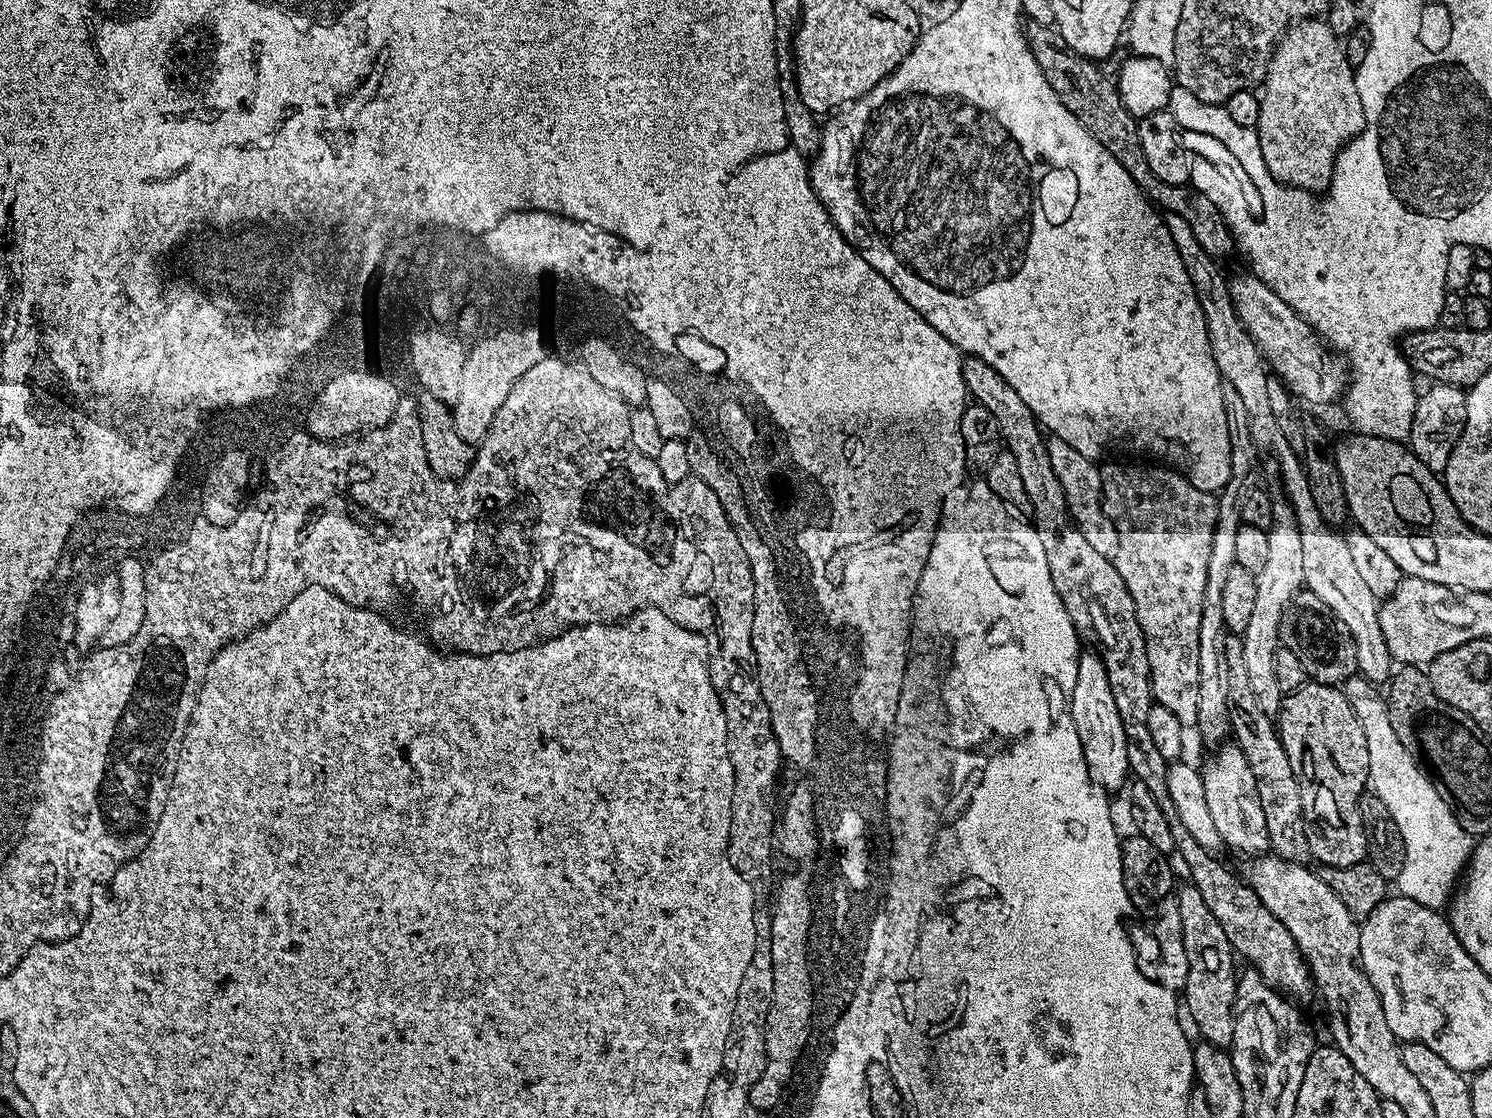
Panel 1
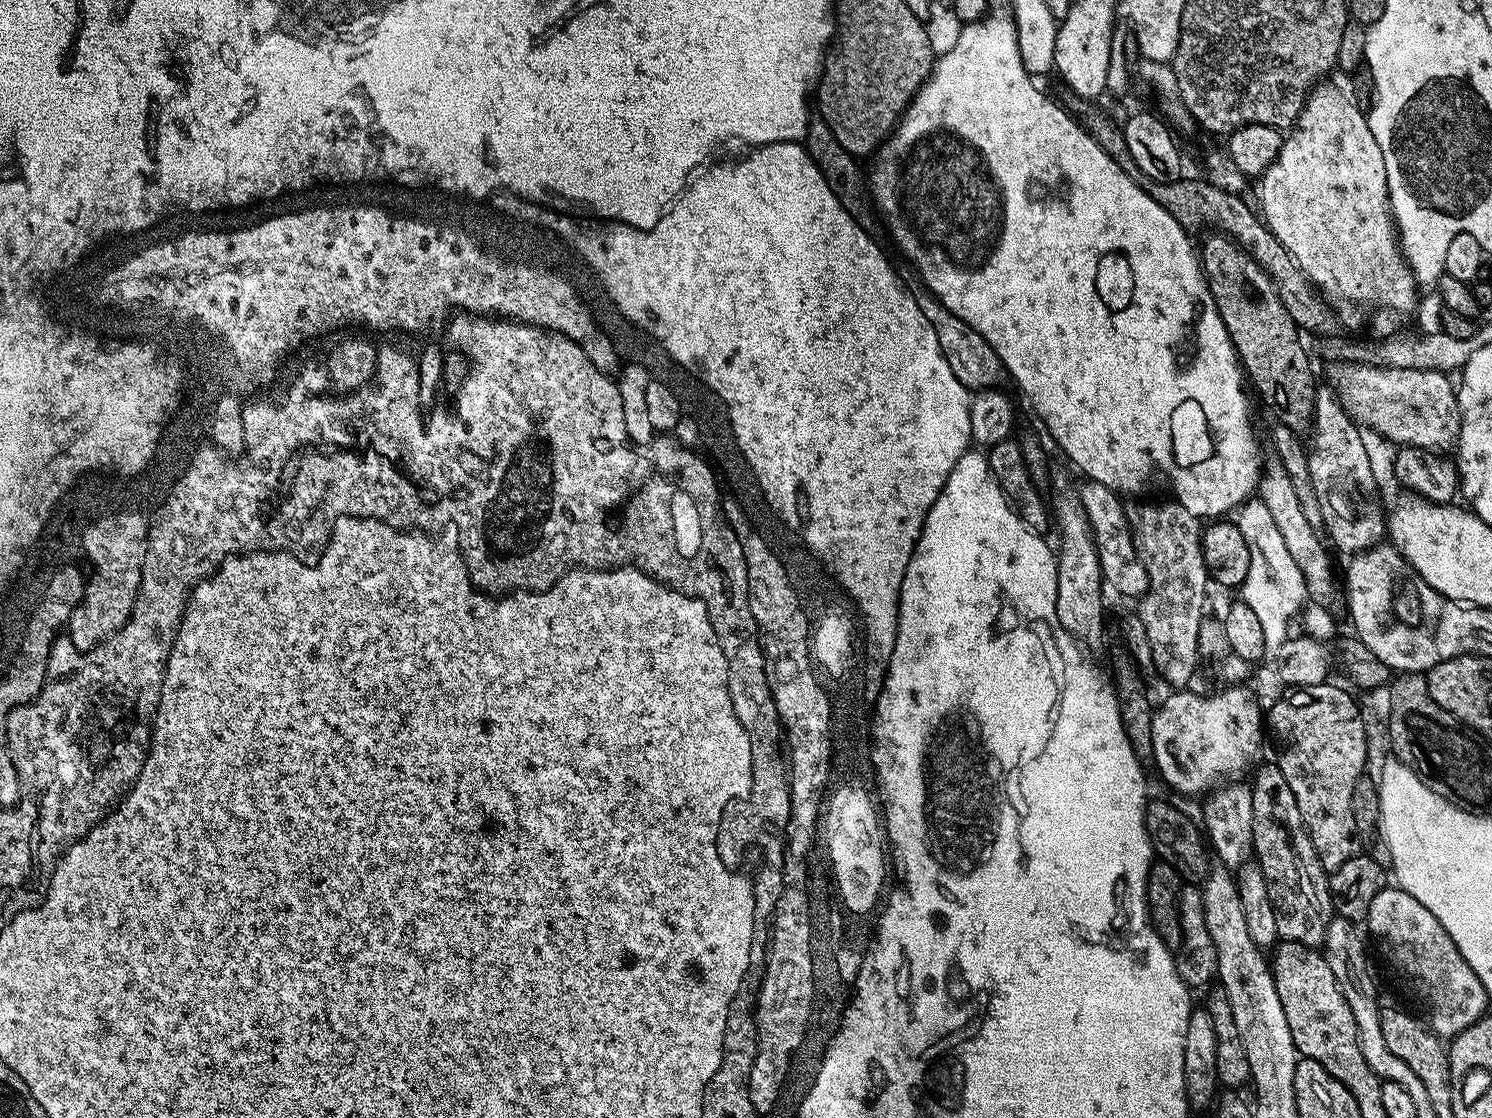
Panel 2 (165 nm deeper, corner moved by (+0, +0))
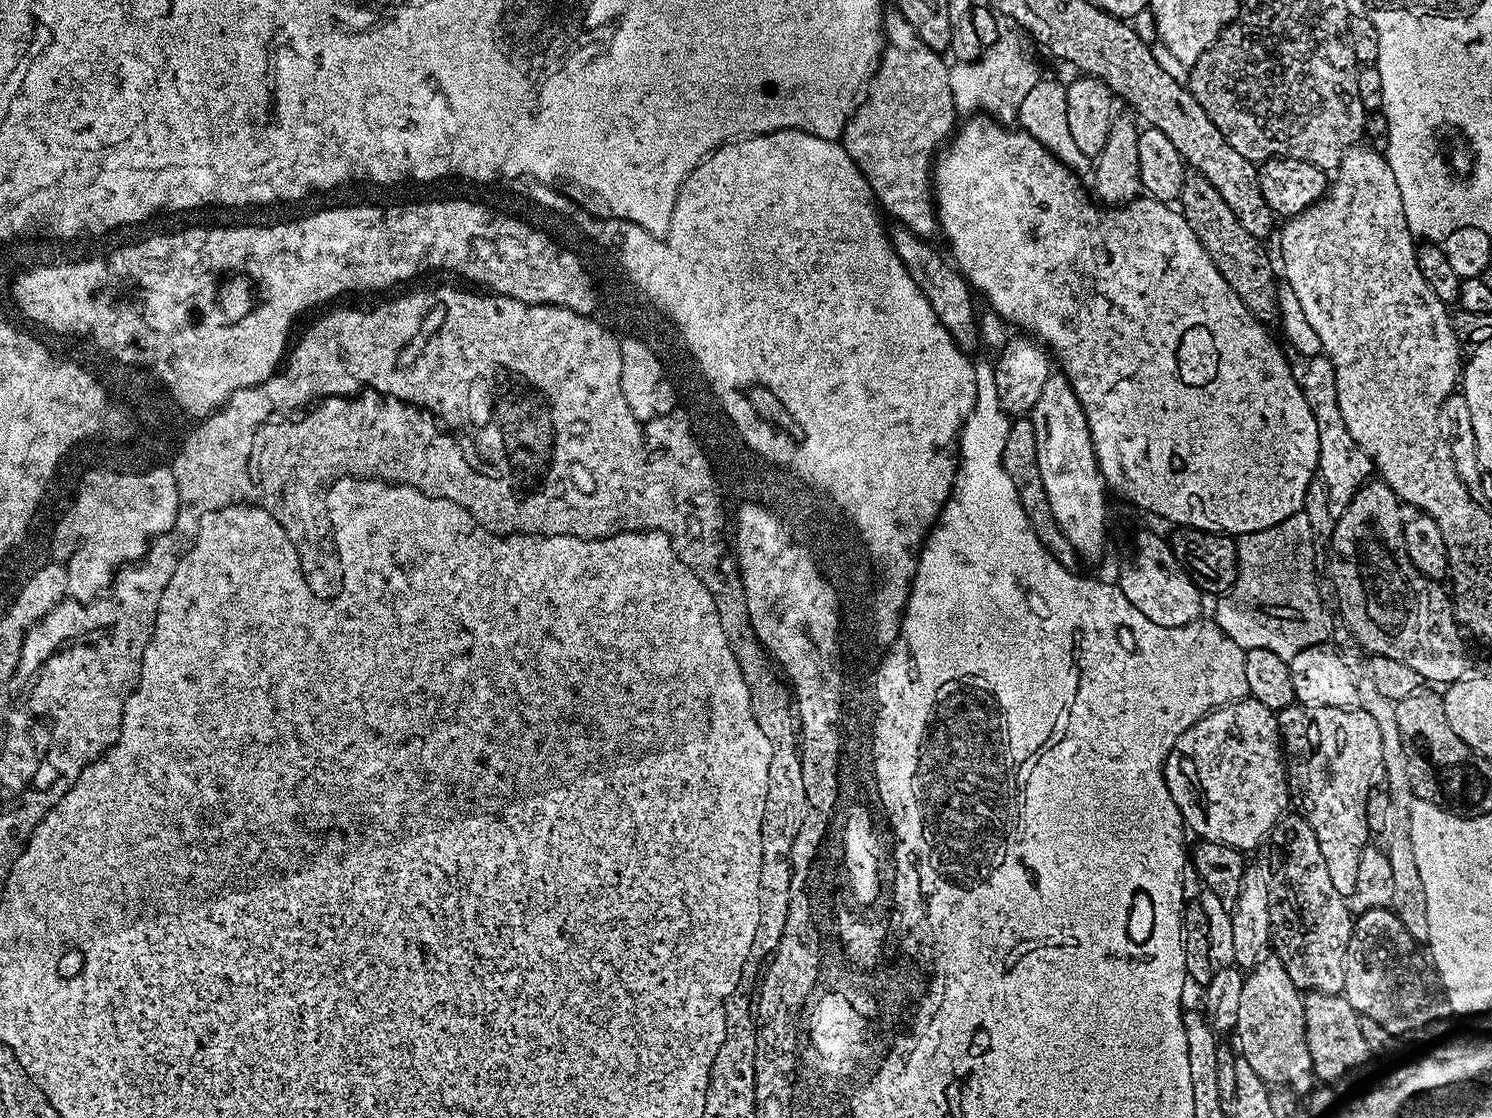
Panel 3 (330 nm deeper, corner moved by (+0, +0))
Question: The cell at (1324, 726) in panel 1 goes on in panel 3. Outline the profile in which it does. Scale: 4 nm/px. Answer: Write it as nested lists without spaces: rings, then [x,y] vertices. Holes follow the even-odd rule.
[[[1294,702],[1290,706],[1280,709],[1278,713],[1278,723],[1280,725],[1280,739],[1282,741],[1282,756],[1286,761],[1286,788],[1292,792],[1292,800],[1297,804],[1299,815],[1304,817],[1314,830],[1314,838],[1318,838],[1318,850],[1322,850],[1322,858],[1326,862],[1326,871],[1330,873],[1330,882],[1334,882],[1334,890],[1342,894],[1345,898],[1352,895],[1354,881],[1358,878],[1358,858],[1362,850],[1370,843],[1370,828],[1368,832],[1368,787],[1372,784],[1372,775],[1377,775],[1378,769],[1382,765],[1382,734],[1378,731],[1378,722],[1370,718],[1363,710],[1349,710],[1347,708],[1335,708],[1334,706],[1310,706]]]

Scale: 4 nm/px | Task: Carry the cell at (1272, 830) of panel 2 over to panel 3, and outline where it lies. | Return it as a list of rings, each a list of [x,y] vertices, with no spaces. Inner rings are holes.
[[[1299,814],[1281,815],[1259,845],[1259,852],[1258,868],[1266,886],[1266,902],[1270,908],[1272,927],[1270,944],[1275,956],[1280,959],[1282,966],[1286,966],[1286,974],[1290,974],[1297,988],[1310,992],[1343,993],[1344,955],[1352,937],[1354,916],[1345,896],[1338,894],[1338,890],[1334,890],[1334,882],[1330,882],[1330,873],[1326,871],[1322,850],[1318,850],[1318,838],[1314,838],[1314,830]]]

